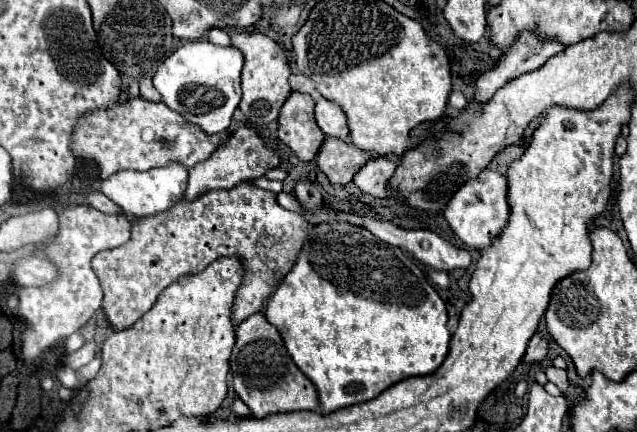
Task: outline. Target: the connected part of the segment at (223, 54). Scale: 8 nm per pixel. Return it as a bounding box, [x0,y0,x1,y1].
[154,41,244,133]

